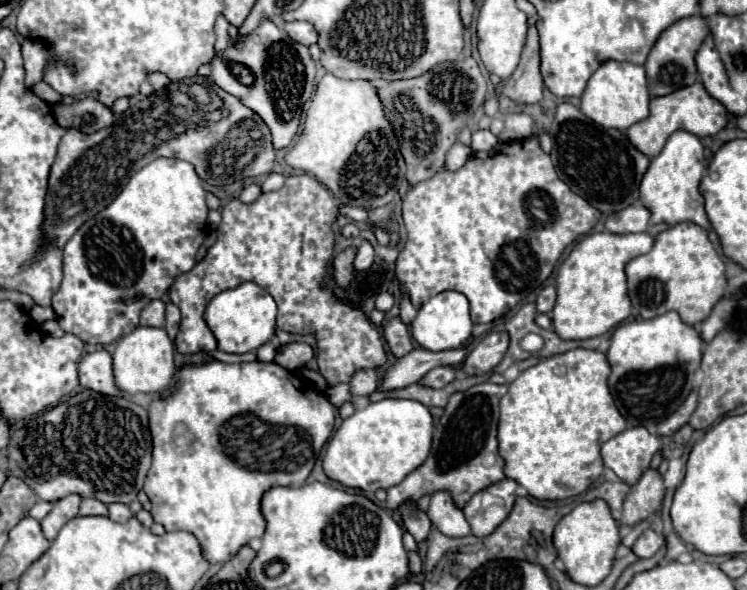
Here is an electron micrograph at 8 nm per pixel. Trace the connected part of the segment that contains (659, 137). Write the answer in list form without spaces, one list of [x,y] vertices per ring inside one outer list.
[[[696,81],[694,85],[682,87],[680,91],[674,91],[670,95],[654,97],[654,103],[650,105],[650,115],[644,121],[634,123],[628,129],[628,139],[644,155],[656,157],[662,151],[668,135],[672,135],[678,129],[684,129],[698,137],[708,137],[708,135],[716,135],[718,131],[722,131],[726,127],[726,123],[728,123],[726,107],[720,101],[716,101],[712,95],[708,95],[704,85],[700,81]]]

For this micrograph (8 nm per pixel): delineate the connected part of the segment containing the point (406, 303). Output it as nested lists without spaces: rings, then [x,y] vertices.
[[[402,291],[402,299],[400,299],[400,317],[406,323],[410,323],[416,317],[416,307],[412,305],[412,301],[410,301],[410,297],[408,297],[406,291]]]

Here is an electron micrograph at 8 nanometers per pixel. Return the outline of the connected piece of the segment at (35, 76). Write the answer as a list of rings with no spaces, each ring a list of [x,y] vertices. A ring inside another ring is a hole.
[[[24,39],[22,43],[22,57],[24,57],[24,67],[26,67],[26,87],[32,89],[38,81],[42,81],[44,65],[50,57],[50,47],[46,47],[42,41],[34,39]]]

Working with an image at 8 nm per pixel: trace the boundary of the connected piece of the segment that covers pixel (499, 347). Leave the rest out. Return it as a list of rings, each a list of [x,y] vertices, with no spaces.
[[[506,331],[486,333],[486,337],[482,341],[478,341],[478,345],[468,355],[468,359],[462,367],[464,373],[466,375],[488,373],[490,369],[494,369],[502,361],[508,345],[510,345],[510,335]]]

